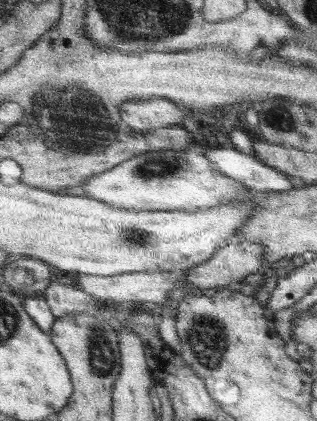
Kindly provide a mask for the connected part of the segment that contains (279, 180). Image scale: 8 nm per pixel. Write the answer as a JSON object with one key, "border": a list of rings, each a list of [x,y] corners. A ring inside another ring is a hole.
{"border":[[[225,143],[222,148],[209,149],[206,153],[209,160],[223,175],[233,177],[255,192],[281,192],[300,185],[294,178],[287,177],[270,166],[264,165],[231,145]]]}

